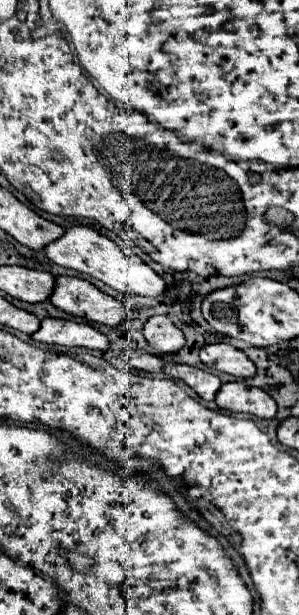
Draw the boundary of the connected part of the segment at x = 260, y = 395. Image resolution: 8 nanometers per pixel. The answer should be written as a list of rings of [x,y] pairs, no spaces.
[[[225,382],[221,384],[215,404],[221,410],[245,412],[259,418],[273,418],[277,414],[275,400],[261,388],[247,386],[243,382]]]

